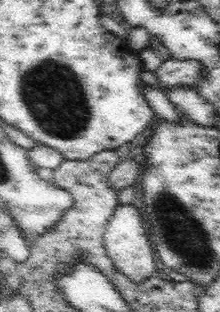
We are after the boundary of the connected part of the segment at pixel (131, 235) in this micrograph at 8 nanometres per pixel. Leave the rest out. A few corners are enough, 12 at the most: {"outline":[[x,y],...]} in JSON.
{"outline":[[114,206],[104,248],[130,279],[156,272],[134,206]]}

